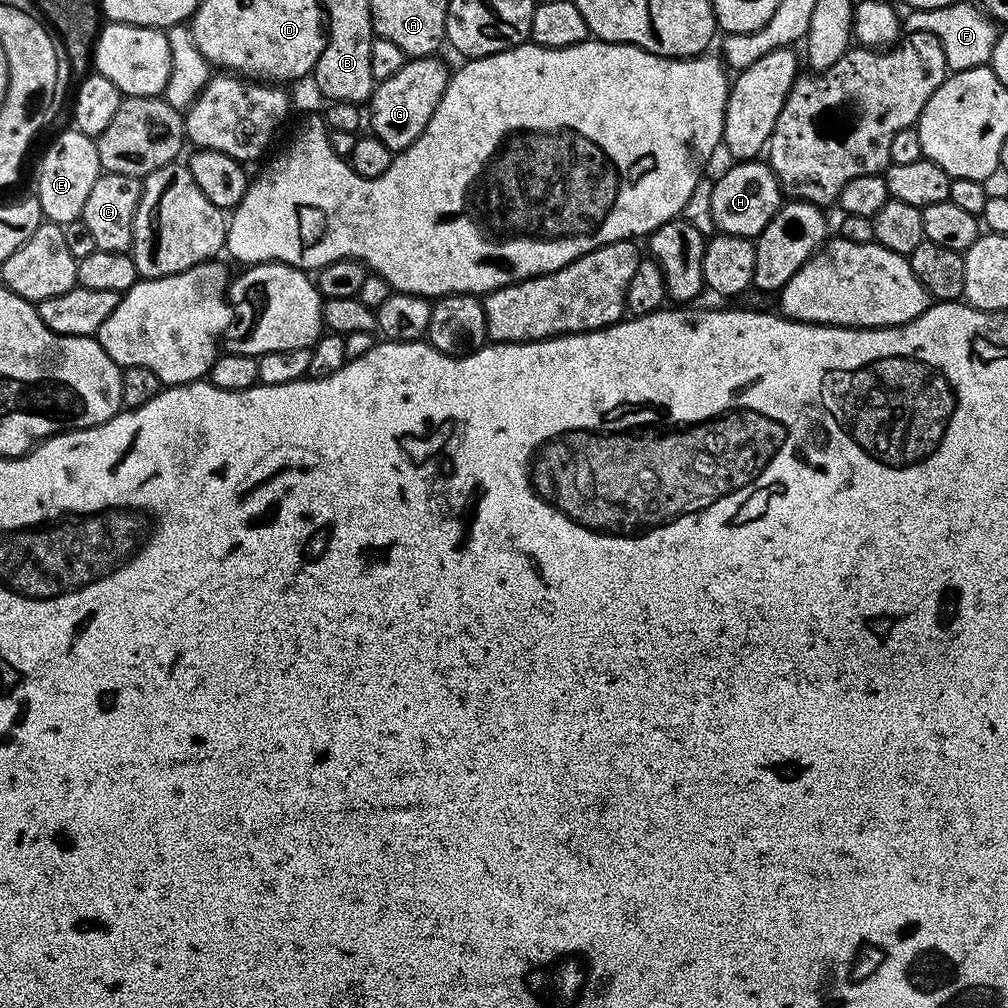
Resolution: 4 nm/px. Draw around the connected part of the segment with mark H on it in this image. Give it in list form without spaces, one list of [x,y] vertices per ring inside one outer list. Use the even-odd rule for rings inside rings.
[[[759,159],[745,160],[731,166],[733,168],[726,169],[713,186],[712,193],[708,196],[708,212],[723,235],[755,238],[779,210],[782,189],[771,166],[766,162]]]

